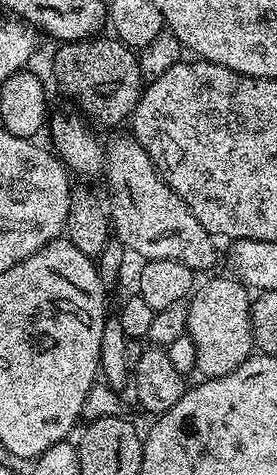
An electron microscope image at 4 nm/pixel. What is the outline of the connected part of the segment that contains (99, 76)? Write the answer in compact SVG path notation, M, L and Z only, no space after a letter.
M100 34L89 40L69 40L58 45L51 68L59 88L71 100L76 100L78 111L96 129L115 128L134 112L143 94L145 81L141 74L136 49L114 38Z

